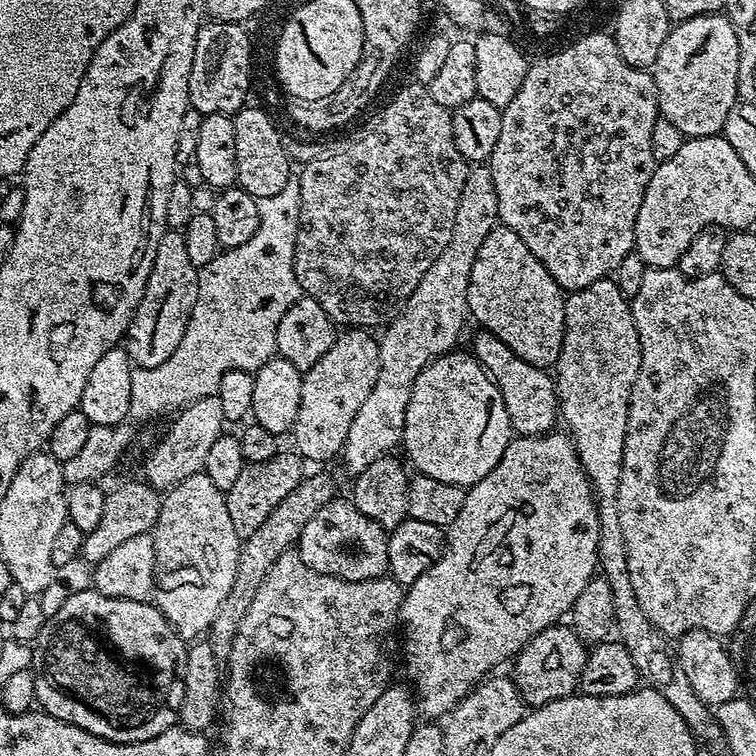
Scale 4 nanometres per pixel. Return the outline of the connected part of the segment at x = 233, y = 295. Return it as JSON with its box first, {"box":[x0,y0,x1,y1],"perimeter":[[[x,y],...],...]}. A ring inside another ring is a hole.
{"box":[130,174,300,421],"perimeter":[[[294,174],[270,198],[258,200],[258,230],[250,242],[221,251],[206,266],[198,269],[198,302],[194,302],[192,316],[188,319],[182,342],[162,362],[162,366],[136,368],[130,382],[130,416],[133,421],[148,420],[151,416],[175,413],[203,396],[215,396],[222,382],[222,374],[230,370],[256,373],[263,364],[277,355],[276,327],[290,306],[300,299],[300,283],[294,274],[294,250],[300,221],[300,178]]]}

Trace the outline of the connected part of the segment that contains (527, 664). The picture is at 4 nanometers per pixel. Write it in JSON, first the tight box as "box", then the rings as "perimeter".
{"box":[514,622,589,708],"perimeter":[[[557,622],[552,627],[542,630],[514,658],[516,672],[514,679],[522,694],[525,705],[541,708],[544,704],[558,698],[566,698],[577,691],[582,668],[586,666],[589,649],[567,623]]]}

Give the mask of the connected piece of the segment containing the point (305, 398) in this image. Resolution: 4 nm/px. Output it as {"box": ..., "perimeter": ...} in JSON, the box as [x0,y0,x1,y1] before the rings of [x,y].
{"box":[291,328,379,461],"perimeter":[[[348,328],[337,335],[334,346],[310,366],[308,372],[303,373],[302,402],[298,406],[298,418],[293,426],[291,435],[296,436],[295,451],[305,461],[328,460],[332,455],[339,453],[346,442],[346,434],[350,434],[350,422],[354,422],[354,414],[366,402],[370,390],[374,390],[374,381],[378,379],[378,350],[379,339],[371,331],[362,328]]]}

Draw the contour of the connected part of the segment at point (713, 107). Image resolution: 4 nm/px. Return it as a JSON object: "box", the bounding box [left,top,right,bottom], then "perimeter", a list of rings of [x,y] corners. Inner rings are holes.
{"box":[650,14,741,138],"perimeter":[[[724,14],[695,16],[669,27],[666,42],[662,42],[662,50],[658,50],[658,58],[650,71],[658,90],[661,117],[674,122],[674,126],[678,126],[678,130],[682,130],[685,138],[715,136],[723,133],[726,118],[730,114],[730,110],[738,103],[736,83],[738,82],[740,38],[741,33]]]}

